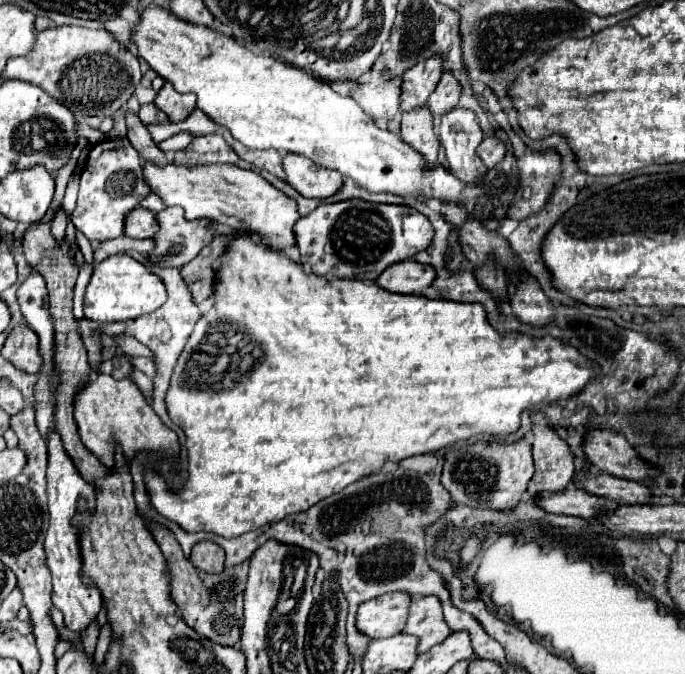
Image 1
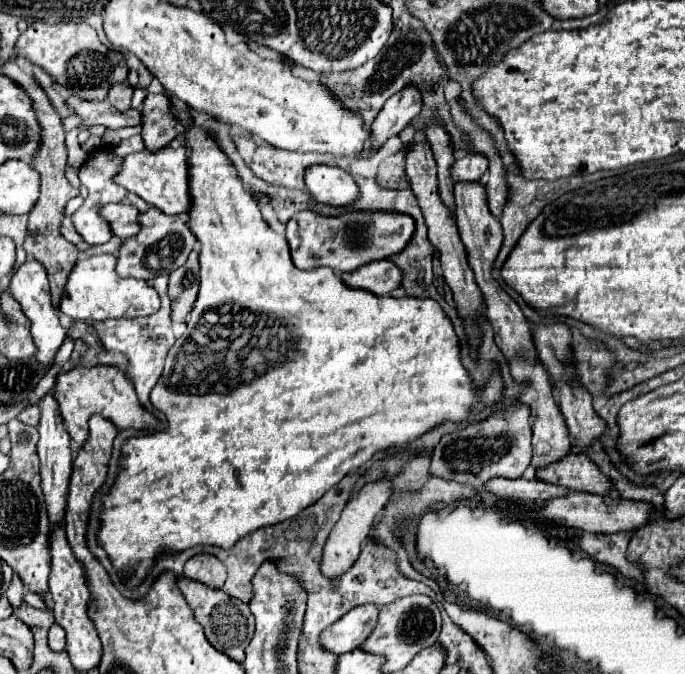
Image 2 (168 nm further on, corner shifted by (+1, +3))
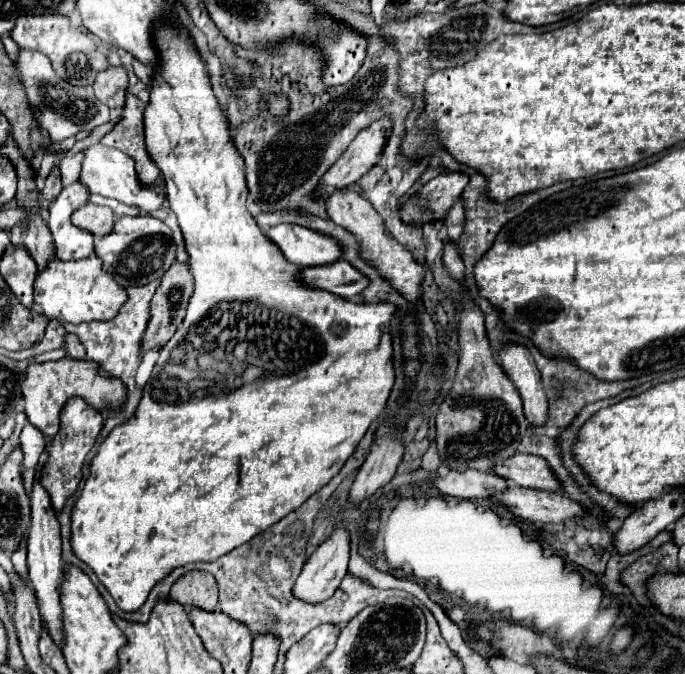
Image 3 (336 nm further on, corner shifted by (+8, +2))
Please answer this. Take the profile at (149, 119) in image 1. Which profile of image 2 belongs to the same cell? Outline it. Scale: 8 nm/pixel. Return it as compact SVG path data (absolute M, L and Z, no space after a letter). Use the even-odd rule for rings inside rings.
M75 95L67 97L67 107L81 117L81 127L105 125L107 129L121 129L129 125L139 125L139 111L115 111L107 101L85 101Z

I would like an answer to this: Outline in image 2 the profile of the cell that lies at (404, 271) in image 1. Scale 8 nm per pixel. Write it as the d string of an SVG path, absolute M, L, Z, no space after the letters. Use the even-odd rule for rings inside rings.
M389 259L373 261L367 265L361 265L359 269L351 271L351 273L343 273L341 281L347 287L363 289L373 295L385 297L393 289L399 287L399 269Z

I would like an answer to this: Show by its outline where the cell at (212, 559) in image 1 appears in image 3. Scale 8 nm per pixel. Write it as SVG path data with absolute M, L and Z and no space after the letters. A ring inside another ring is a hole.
M190 570L172 584L170 596L180 604L194 604L204 610L216 610L218 584L210 572Z

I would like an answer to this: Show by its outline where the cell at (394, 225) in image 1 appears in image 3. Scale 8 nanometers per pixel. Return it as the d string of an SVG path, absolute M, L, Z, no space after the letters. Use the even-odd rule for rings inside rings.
M278 224L266 234L284 254L284 258L300 268L328 266L342 258L344 246L328 234L304 228L300 224Z

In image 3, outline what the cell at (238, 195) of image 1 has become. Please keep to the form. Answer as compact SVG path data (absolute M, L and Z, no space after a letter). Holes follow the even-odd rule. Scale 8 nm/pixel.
M94 144L84 148L84 162L82 162L82 172L80 172L80 180L90 188L92 194L100 194L100 196L108 196L108 198L116 198L124 204L130 206L138 206L144 214L156 212L160 208L164 208L164 200L166 194L154 190L154 186L144 186L138 178L136 178L136 168L134 162L130 160L128 154L116 150L116 148L108 148L102 144Z

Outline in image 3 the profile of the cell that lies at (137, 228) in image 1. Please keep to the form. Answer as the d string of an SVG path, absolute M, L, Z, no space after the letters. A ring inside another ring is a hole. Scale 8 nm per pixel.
M86 204L84 208L78 208L72 216L72 222L78 228L92 232L96 238L108 236L108 232L112 232L114 220L116 220L116 216L110 208L96 206L96 204Z

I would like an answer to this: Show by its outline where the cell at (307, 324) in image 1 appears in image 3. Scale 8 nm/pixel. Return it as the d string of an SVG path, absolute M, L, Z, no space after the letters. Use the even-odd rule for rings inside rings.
M156 24L156 26L154 26L154 32L156 32L156 48L158 48L158 52L160 52L160 68L154 70L154 80L152 80L152 84L150 84L150 88L152 88L152 90L150 90L150 104L148 104L146 110L144 110L144 116L146 116L146 118L144 118L146 146L148 146L148 152L150 152L154 164L156 164L156 166L160 168L160 172L162 172L162 178L164 178L164 182L166 182L166 194L168 194L170 210L172 210L172 212L176 214L176 218L178 218L178 224L180 224L180 230L182 230L182 236L184 236L184 246L186 246L186 250L188 250L188 254L190 254L190 268L192 268L192 276L194 276L194 294L192 294L192 298L190 298L190 304L188 304L184 322L180 324L180 328L176 330L176 334L172 336L172 340L168 340L168 344L164 344L164 348L162 348L162 352L160 352L160 358L158 358L158 362L156 362L156 366L154 366L154 370L152 370L152 376L150 376L150 380L148 380L146 386L144 386L144 396L142 396L142 400L140 400L140 406L138 406L138 410L136 410L136 416L134 416L132 420L128 420L126 424L116 426L116 428L108 434L108 438L100 444L98 454L96 454L96 456L92 458L92 462L90 462L90 476L86 478L84 490L82 490L82 494L80 494L80 498L76 500L74 510L72 510L72 550L74 550L74 554L80 556L80 560L86 562L86 564L96 572L98 580L106 586L106 590L112 594L112 598L116 600L116 604L118 604L122 610L126 610L126 612L138 610L138 608L144 604L144 600L146 600L148 592L152 590L152 586L154 586L158 580L162 580L164 576L168 576L170 570L174 570L174 568L178 568L178 566L184 566L184 564L188 564L188 562L214 562L214 560L218 560L220 556L224 556L224 554L228 554L230 550L234 550L236 546L240 546L240 544L252 540L256 534L264 532L266 528L270 528L272 524L276 524L278 520L282 520L284 516L288 516L292 510L300 508L300 504L304 504L312 494L316 494L322 486L326 486L326 484L340 472L340 468L344 466L344 462L354 454L354 450L356 450L358 442L362 440L362 436L366 434L368 426L370 426L370 424L372 424L372 422L386 410L386 402L388 402L388 398L390 398L390 390L392 390L394 380L396 380L396 374L394 374L392 336L390 336L388 328L390 328L390 322L394 320L394 314L396 314L398 308L396 308L394 304L388 304L388 302L378 302L378 304L350 302L350 300L344 300L344 298L340 298L340 296L334 296L332 292L324 292L324 290L320 290L320 288L308 288L308 286L304 286L304 282L300 280L300 268L296 268L296 264L288 264L288 260L284 260L284 256L280 256L280 250L276 248L276 244L272 244L272 242L268 240L268 236L264 236L264 232L262 232L260 226L256 224L256 218L250 214L250 210L248 210L248 206L246 206L248 188L246 188L246 178L244 178L244 160L242 160L242 156L240 156L240 154L236 152L236 148L234 148L232 136L230 136L228 126L226 126L226 122L224 122L224 118L222 118L222 112L220 112L220 108L218 108L218 100L216 100L216 96L214 96L214 92L212 92L210 76L208 76L208 72L204 70L204 62L200 60L200 54L198 54L198 50L196 50L196 46L194 46L194 40L190 38L188 30L186 30L182 24Z

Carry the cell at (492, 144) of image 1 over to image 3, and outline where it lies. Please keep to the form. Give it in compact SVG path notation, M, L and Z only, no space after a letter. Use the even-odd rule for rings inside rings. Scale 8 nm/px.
M462 172L438 174L426 186L422 186L422 190L412 200L404 204L402 220L416 224L424 224L432 218L442 220L466 186L468 186L468 174Z

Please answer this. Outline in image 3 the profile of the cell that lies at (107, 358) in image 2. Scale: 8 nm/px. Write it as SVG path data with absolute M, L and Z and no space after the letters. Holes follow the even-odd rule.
M68 334L68 336L66 336L66 346L64 346L64 348L68 350L68 354L70 354L72 358L86 358L84 344L78 340L76 334Z

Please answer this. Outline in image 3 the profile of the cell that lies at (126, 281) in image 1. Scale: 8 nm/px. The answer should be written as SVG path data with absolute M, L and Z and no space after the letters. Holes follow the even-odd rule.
M98 256L74 262L50 260L48 268L40 272L36 278L36 294L34 294L36 306L50 320L70 324L112 320L112 316L116 316L116 312L120 312L120 308L124 306L124 298L128 298L128 292L120 284L116 284L114 276L108 276L108 272L102 270Z

